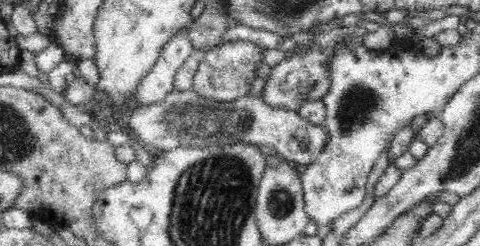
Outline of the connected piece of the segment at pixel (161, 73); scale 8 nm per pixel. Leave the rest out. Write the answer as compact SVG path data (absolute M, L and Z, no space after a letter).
M180 29L164 45L154 68L142 78L135 99L139 105L150 105L162 100L174 89L174 76L192 53L193 45L187 29Z

